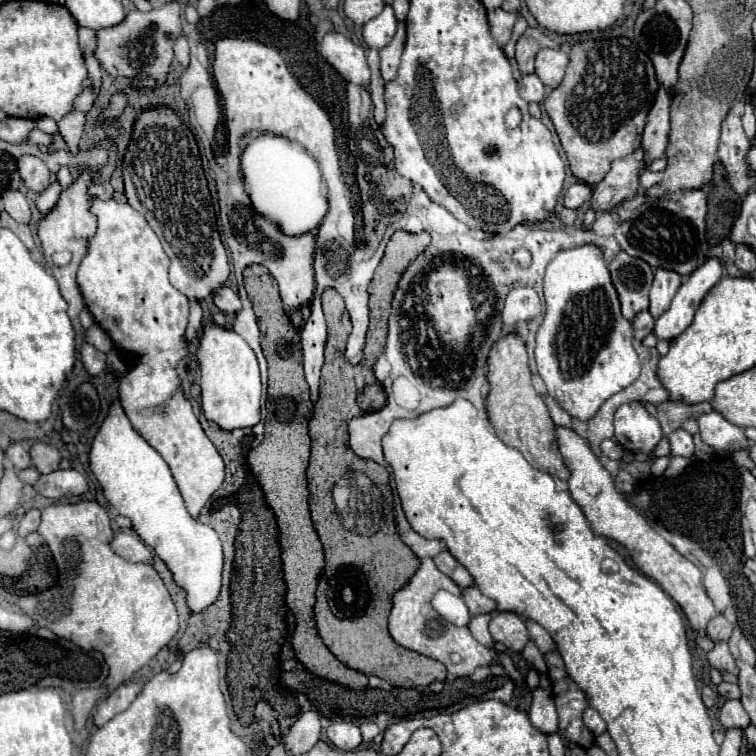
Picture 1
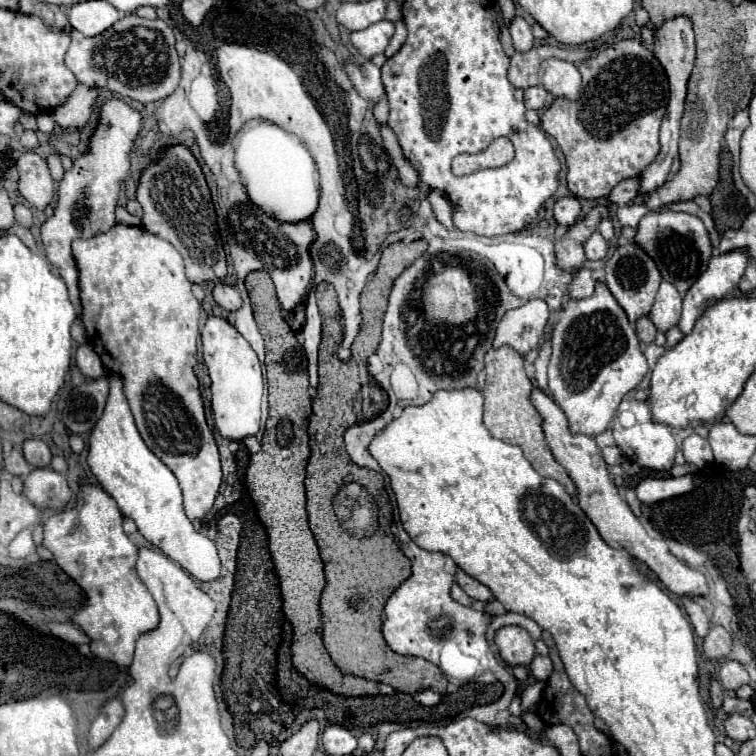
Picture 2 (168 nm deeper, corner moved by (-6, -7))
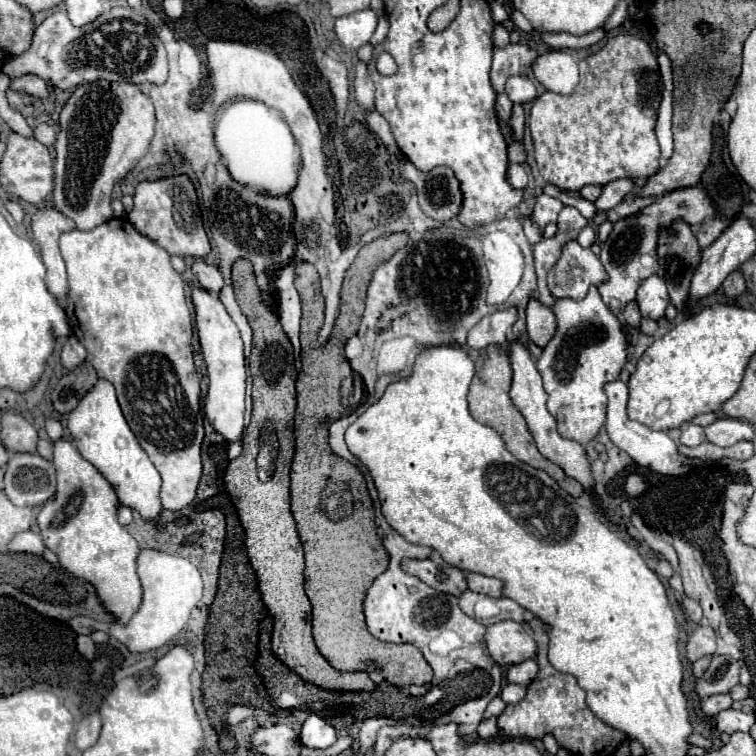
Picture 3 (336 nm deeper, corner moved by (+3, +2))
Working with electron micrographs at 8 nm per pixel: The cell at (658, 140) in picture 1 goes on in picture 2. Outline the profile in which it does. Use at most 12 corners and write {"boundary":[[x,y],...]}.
{"boundary":[[641,176],[619,182],[611,190],[609,202],[629,204],[639,196]]}

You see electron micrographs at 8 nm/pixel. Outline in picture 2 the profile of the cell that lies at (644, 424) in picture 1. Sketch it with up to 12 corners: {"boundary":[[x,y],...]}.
{"boundary":[[625,398],[611,422],[617,446],[641,468],[673,466],[669,426]]}

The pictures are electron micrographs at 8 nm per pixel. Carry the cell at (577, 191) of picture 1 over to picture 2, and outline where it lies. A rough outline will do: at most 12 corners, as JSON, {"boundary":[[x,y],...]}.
{"boundary":[[575,196],[557,200],[553,214],[559,224],[575,224],[581,202]]}

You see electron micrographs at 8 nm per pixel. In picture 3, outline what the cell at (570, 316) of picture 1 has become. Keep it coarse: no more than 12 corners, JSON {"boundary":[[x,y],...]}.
{"boundary":[[596,287],[558,299],[538,359],[548,411],[586,445],[606,423],[604,383],[626,363]]}

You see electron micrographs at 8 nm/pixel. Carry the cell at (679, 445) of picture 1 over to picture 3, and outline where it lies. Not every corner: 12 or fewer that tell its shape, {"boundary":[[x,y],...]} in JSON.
{"boundary":[[688,423],[682,427],[680,443],[696,447],[706,441],[704,427]]}

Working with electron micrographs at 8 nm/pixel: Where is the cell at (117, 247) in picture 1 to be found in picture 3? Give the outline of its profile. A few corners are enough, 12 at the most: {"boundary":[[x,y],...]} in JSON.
{"boundary":[[128,219],[60,235],[68,323],[180,511],[202,477],[184,281]]}

